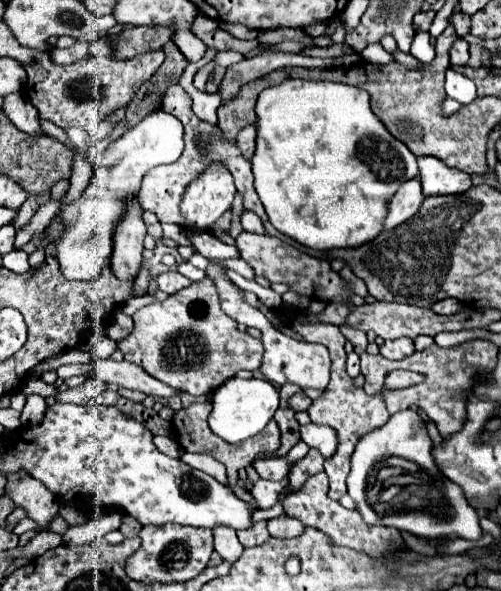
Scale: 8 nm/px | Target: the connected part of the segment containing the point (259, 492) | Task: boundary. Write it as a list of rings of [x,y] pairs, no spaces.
[[[288,476],[284,477],[283,480],[279,482],[266,482],[264,479],[259,479],[254,483],[250,492],[257,501],[259,509],[267,509],[277,503],[279,494],[288,484]]]

